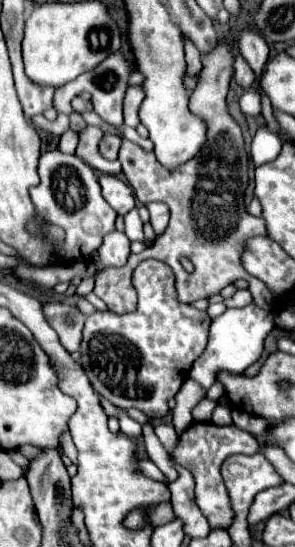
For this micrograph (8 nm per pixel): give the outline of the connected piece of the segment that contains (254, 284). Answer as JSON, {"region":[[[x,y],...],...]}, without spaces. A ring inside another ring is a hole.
{"region":[[[230,40],[220,42],[220,46],[214,52],[208,52],[202,58],[204,68],[202,68],[202,72],[198,76],[198,86],[194,88],[194,92],[190,96],[190,110],[192,110],[194,116],[204,120],[208,132],[206,132],[206,144],[200,148],[200,152],[192,160],[188,160],[186,164],[182,164],[182,166],[178,166],[174,170],[168,170],[156,160],[154,152],[146,152],[138,144],[134,144],[130,140],[122,140],[118,160],[122,162],[122,170],[124,170],[124,174],[128,178],[128,184],[134,188],[134,196],[142,204],[148,204],[148,202],[164,202],[164,204],[168,204],[170,206],[170,222],[168,222],[166,230],[154,240],[154,244],[150,248],[146,248],[140,254],[130,254],[128,264],[124,268],[106,268],[104,272],[96,274],[94,294],[100,300],[106,302],[110,312],[130,314],[130,312],[136,310],[138,300],[136,300],[136,288],[132,286],[132,272],[142,260],[148,260],[148,258],[156,258],[156,260],[162,260],[168,266],[172,266],[172,270],[176,274],[176,288],[178,288],[178,294],[180,294],[180,302],[194,302],[194,300],[210,298],[212,294],[218,294],[224,286],[244,278],[244,280],[248,280],[248,289],[252,294],[253,302],[266,311],[270,311],[272,308],[273,297],[270,290],[265,283],[248,274],[244,270],[244,266],[242,266],[242,260],[240,260],[246,242],[250,238],[254,238],[254,236],[268,236],[268,230],[266,230],[266,220],[250,216],[246,212],[246,206],[244,206],[244,192],[246,192],[248,182],[250,182],[250,176],[248,176],[248,152],[246,152],[246,146],[244,146],[242,130],[240,130],[238,122],[230,116],[230,112],[226,108],[226,94],[228,94],[228,84],[230,84],[230,78],[232,78],[232,62],[234,62],[234,58],[232,58]],[[180,256],[190,256],[192,258],[192,262],[196,266],[196,270],[192,274],[184,272],[184,268],[178,262]]]}

